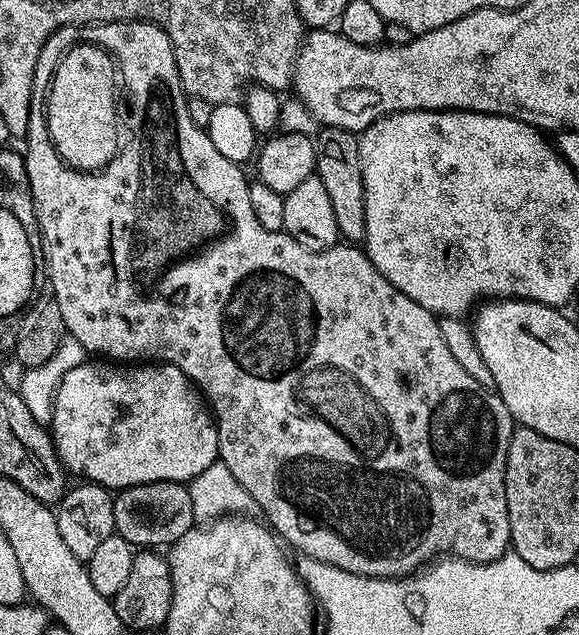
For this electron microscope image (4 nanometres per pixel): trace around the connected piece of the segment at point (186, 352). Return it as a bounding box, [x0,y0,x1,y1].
[24,20,516,580]

